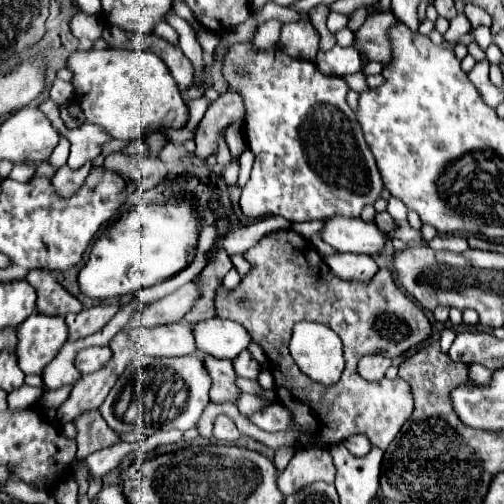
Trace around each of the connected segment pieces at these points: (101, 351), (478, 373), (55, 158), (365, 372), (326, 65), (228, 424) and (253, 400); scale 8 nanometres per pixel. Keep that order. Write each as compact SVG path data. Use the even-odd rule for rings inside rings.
M93 346L93 348L85 348L77 352L75 358L75 368L81 374L89 374L95 372L99 368L103 368L111 358L111 348L109 346Z
M469 364L469 377L479 386L486 386L490 383L492 371L481 364Z
M60 138L58 145L47 160L49 164L57 168L66 164L70 152L70 143L67 141L66 138Z
M363 356L359 360L359 374L369 382L379 382L385 370L391 366L391 358L385 356Z
M335 46L329 52L319 52L315 60L317 68L329 76L345 76L361 70L361 56L355 48Z
M217 416L215 418L215 428L213 428L213 436L223 442L223 444L233 444L241 434L239 430L235 428L233 420L227 418L227 416Z
M242 393L240 399L238 400L237 406L239 411L249 419L249 416L251 416L253 412L261 410L261 408L264 408L269 404L271 403L259 398L256 395Z

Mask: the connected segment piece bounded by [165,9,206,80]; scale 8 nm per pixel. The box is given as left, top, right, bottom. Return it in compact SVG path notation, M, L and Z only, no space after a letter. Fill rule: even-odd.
M172 9L165 17L165 21L171 25L178 34L178 44L185 56L191 60L195 73L199 79L203 79L205 60L203 50L197 41L196 33L189 24L180 18Z

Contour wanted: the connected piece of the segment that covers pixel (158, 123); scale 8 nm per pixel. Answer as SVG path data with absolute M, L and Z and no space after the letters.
M119 48L75 50L67 58L67 70L73 74L73 100L79 102L85 122L97 124L111 138L135 142L161 128L183 128L187 120L187 106L179 94L175 78L153 52Z

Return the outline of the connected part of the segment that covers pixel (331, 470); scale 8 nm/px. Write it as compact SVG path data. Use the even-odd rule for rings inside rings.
M307 448L295 452L289 466L279 474L277 486L283 496L295 494L307 484L323 480L331 484L335 478L335 466L327 448Z

